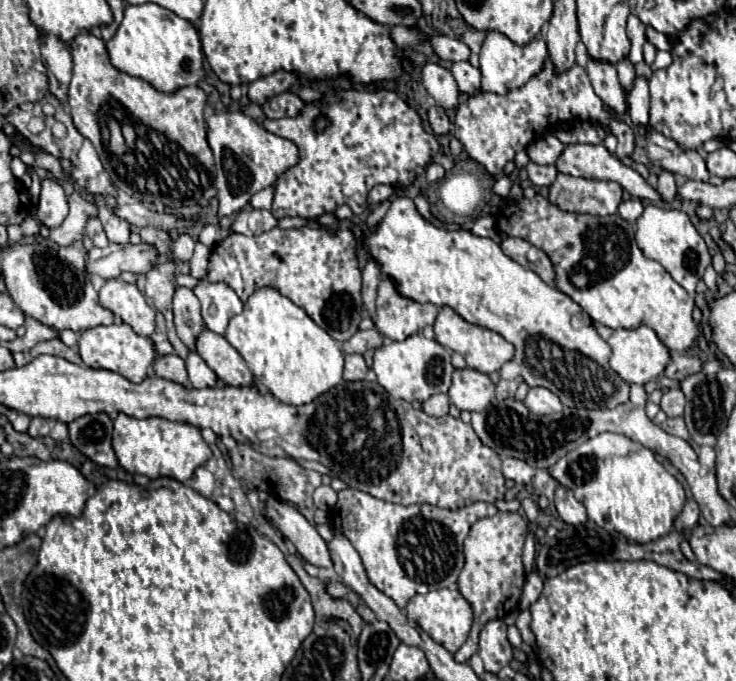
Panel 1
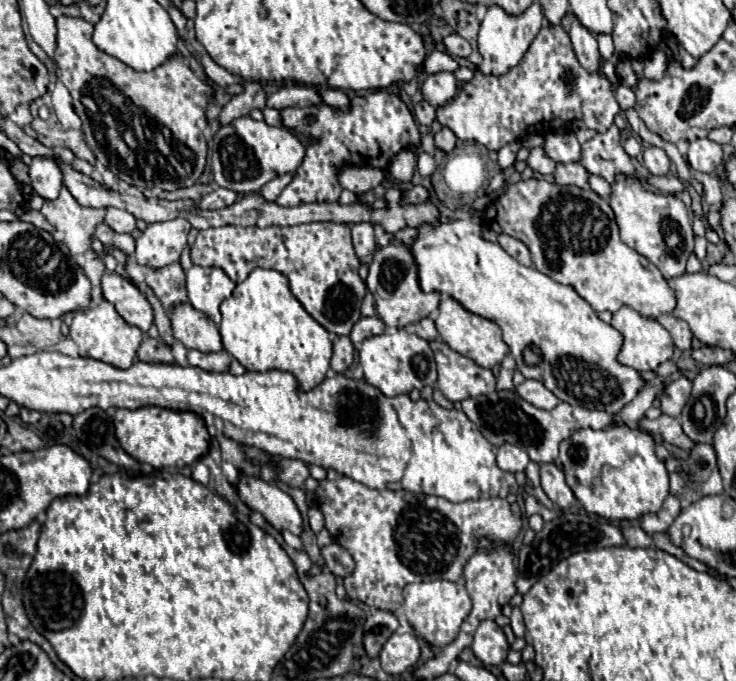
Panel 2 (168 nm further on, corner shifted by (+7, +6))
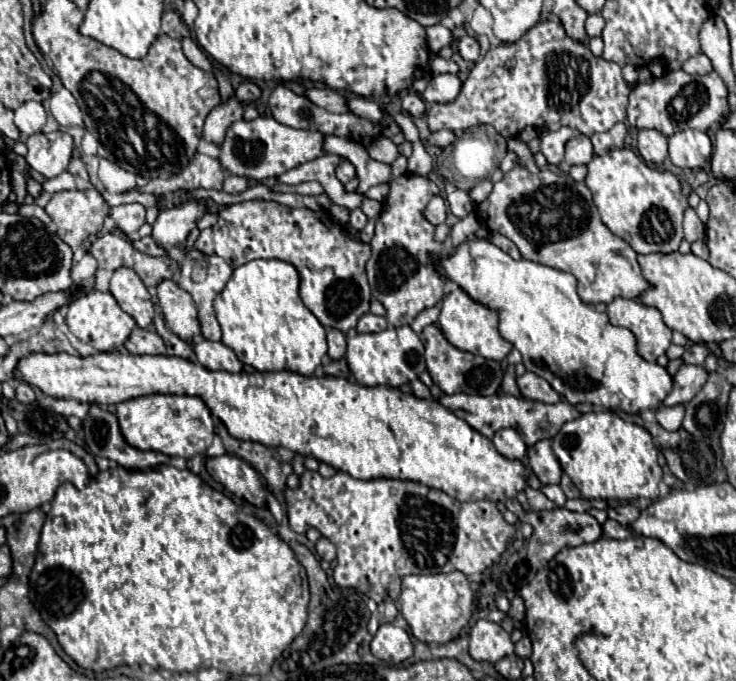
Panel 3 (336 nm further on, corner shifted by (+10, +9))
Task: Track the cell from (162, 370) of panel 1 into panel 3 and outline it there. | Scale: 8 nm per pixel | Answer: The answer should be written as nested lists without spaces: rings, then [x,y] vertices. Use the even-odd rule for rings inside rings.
[[[141,327],[133,329],[124,346],[129,353],[137,353],[137,355],[163,355],[165,353],[163,339],[155,331]]]

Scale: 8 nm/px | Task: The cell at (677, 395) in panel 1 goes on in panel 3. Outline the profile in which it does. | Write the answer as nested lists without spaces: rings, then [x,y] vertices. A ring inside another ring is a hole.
[[[683,365],[675,377],[673,377],[673,391],[667,395],[663,401],[667,407],[679,405],[679,403],[689,403],[699,391],[701,385],[705,385],[709,373],[701,365]]]

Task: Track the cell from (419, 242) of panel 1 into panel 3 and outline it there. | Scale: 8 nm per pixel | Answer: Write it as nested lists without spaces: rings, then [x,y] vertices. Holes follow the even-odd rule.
[[[473,239],[471,245],[467,241],[461,243],[453,255],[439,259],[439,269],[445,279],[465,289],[469,297],[499,313],[499,333],[519,349],[527,371],[549,381],[549,385],[571,405],[591,403],[595,407],[633,415],[645,409],[657,411],[663,399],[671,393],[673,377],[669,371],[657,363],[645,361],[637,353],[637,339],[629,329],[611,325],[605,313],[597,313],[591,305],[583,303],[577,295],[577,279],[571,273],[527,259],[515,261],[487,239]]]

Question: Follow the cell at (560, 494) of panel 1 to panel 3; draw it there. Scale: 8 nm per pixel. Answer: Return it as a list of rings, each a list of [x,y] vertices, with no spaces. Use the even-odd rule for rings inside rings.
[[[549,439],[537,441],[537,445],[531,445],[527,449],[527,457],[529,457],[529,467],[533,469],[533,473],[543,485],[559,485],[561,465],[551,451]]]

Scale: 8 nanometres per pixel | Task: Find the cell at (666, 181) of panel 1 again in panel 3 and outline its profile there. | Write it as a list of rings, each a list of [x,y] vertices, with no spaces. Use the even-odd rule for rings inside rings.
[[[641,129],[637,137],[637,149],[649,165],[661,165],[667,157],[667,137],[657,129]]]

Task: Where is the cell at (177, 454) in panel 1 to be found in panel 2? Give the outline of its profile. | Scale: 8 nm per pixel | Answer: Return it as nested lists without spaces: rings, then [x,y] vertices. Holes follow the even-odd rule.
[[[144,406],[138,410],[116,410],[112,420],[120,446],[140,464],[150,464],[154,468],[182,468],[194,464],[208,452],[210,434],[204,422],[192,412],[174,412],[158,406]]]

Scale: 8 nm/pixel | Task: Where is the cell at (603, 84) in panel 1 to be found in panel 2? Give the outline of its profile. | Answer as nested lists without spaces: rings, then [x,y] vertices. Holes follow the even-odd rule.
[[[574,20],[572,30],[570,30],[570,38],[574,44],[576,58],[584,66],[584,70],[586,72],[598,72],[602,66],[602,56],[598,50],[596,36],[590,30],[586,30],[582,24],[578,24],[578,20]]]

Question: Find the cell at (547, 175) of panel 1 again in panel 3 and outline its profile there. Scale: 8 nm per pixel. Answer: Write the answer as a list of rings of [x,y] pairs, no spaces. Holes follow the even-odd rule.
[[[561,127],[559,131],[545,131],[541,133],[541,153],[547,157],[549,163],[559,165],[563,161],[565,143],[573,137],[577,137],[579,131],[571,127]]]

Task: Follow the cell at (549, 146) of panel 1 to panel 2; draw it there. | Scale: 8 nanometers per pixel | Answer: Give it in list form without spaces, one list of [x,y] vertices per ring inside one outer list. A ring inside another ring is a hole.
[[[570,130],[550,132],[548,136],[544,136],[542,148],[554,162],[578,162],[580,160],[580,142],[576,134]]]

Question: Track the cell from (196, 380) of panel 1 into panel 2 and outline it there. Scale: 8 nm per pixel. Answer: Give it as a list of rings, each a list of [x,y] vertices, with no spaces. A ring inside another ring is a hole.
[[[188,350],[188,364],[202,368],[206,372],[226,372],[230,358],[228,358],[226,350],[222,350],[218,354],[204,354],[200,350]]]

